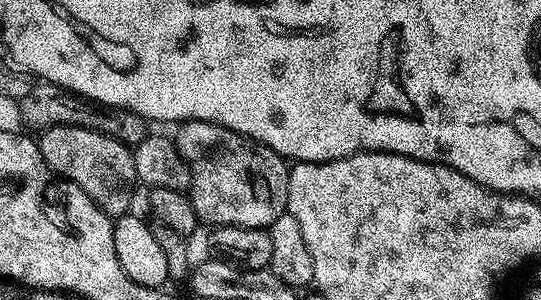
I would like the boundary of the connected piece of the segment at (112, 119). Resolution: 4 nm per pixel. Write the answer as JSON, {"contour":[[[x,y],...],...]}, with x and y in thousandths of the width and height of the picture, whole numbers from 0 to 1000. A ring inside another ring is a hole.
{"contour":[[[81,270],[63,273],[61,293],[35,337],[39,363],[39,407],[50,427],[63,423],[68,443],[107,423],[131,417],[181,437],[233,477],[238,493],[250,493],[277,447],[279,423],[272,400],[257,377],[237,370],[226,357],[207,357],[196,343],[177,343],[172,330],[159,330],[153,317],[140,317],[122,290]]]}

